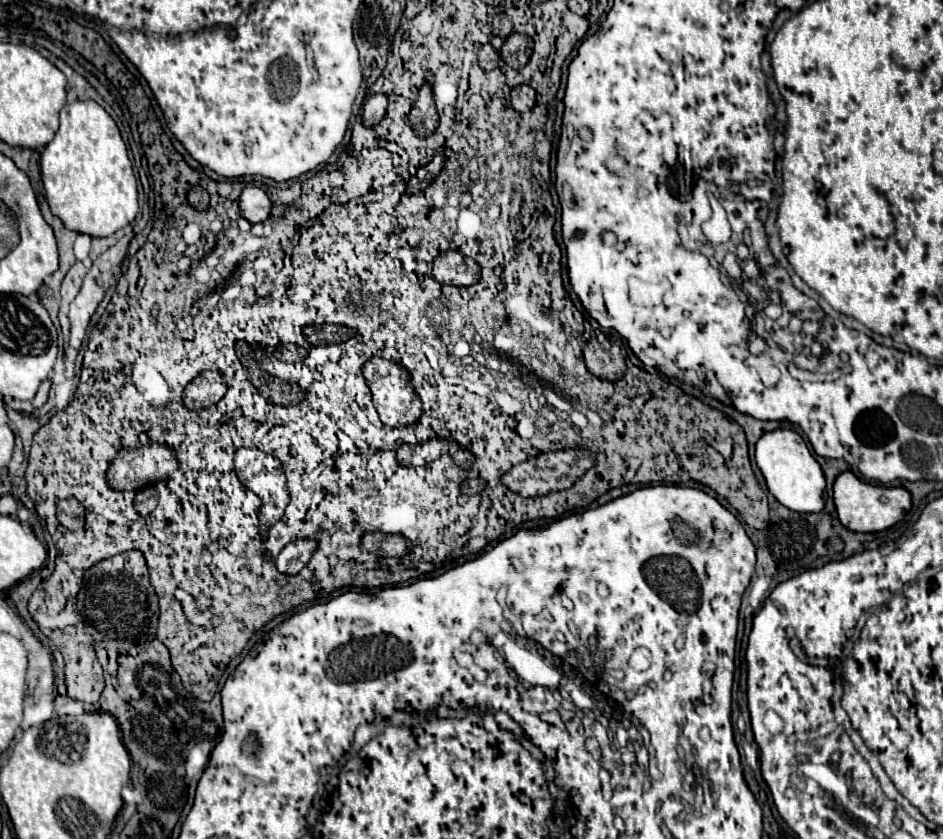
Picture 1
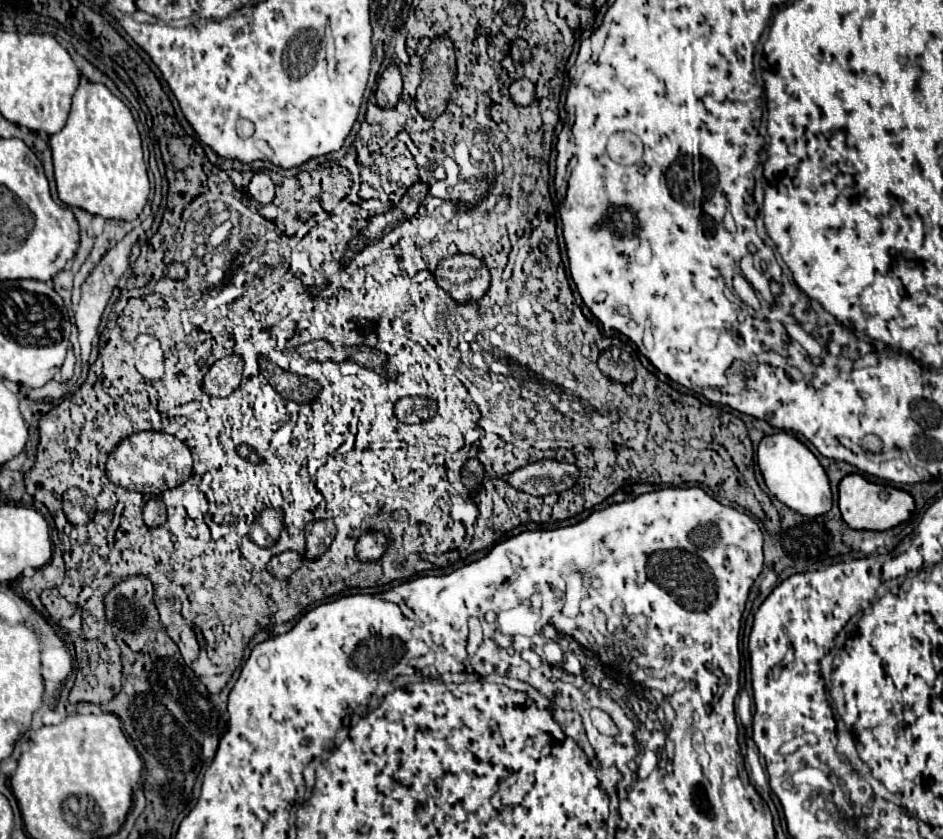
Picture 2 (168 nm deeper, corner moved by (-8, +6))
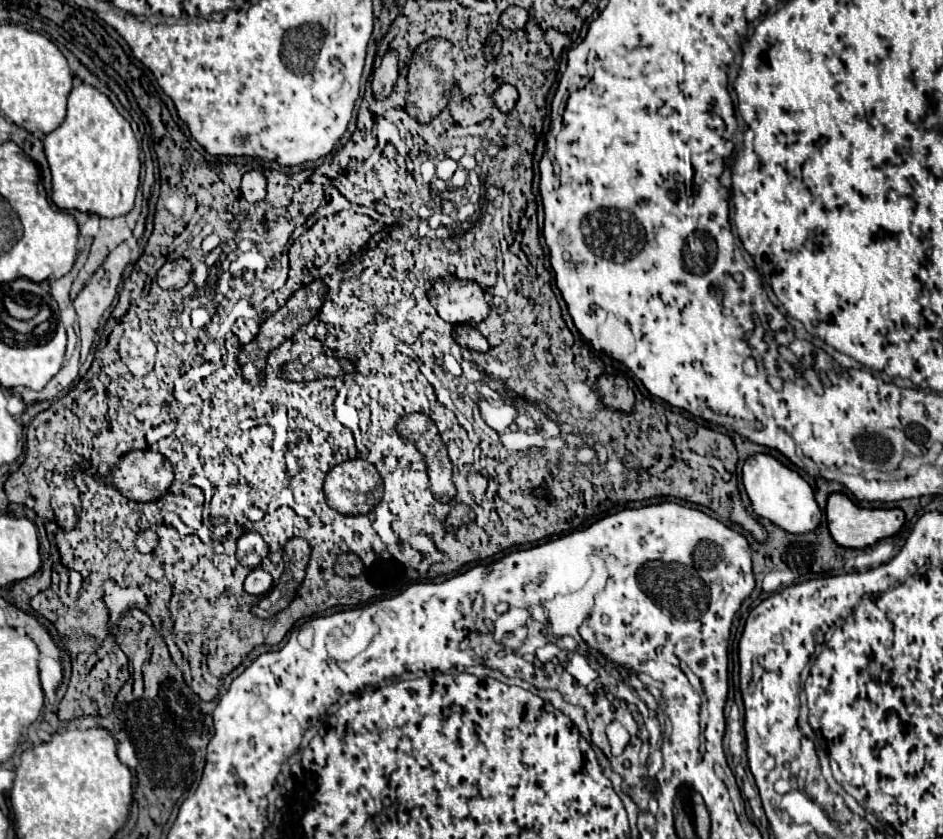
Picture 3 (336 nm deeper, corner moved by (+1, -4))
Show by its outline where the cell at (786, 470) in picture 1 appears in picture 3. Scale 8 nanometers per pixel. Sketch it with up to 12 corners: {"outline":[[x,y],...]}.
{"outline":[[765,453],[741,481],[751,507],[795,535],[817,529],[821,511],[799,473]]}

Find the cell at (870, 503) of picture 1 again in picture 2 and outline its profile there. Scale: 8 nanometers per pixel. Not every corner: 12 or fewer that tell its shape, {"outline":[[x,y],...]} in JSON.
{"outline":[[858,473],[840,481],[842,519],[886,531],[914,511],[908,491]]}

